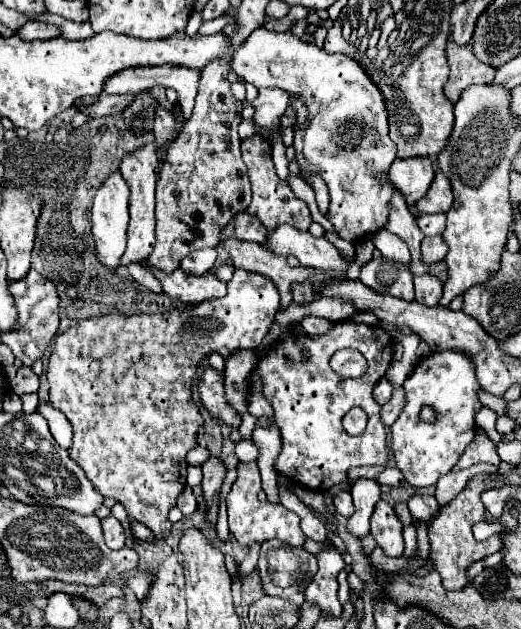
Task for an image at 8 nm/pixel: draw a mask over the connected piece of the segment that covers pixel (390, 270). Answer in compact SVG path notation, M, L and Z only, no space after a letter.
M387 258L371 260L365 266L361 266L359 280L377 292L393 294L395 298L401 298L407 302L413 300L413 274L401 262L387 260Z

